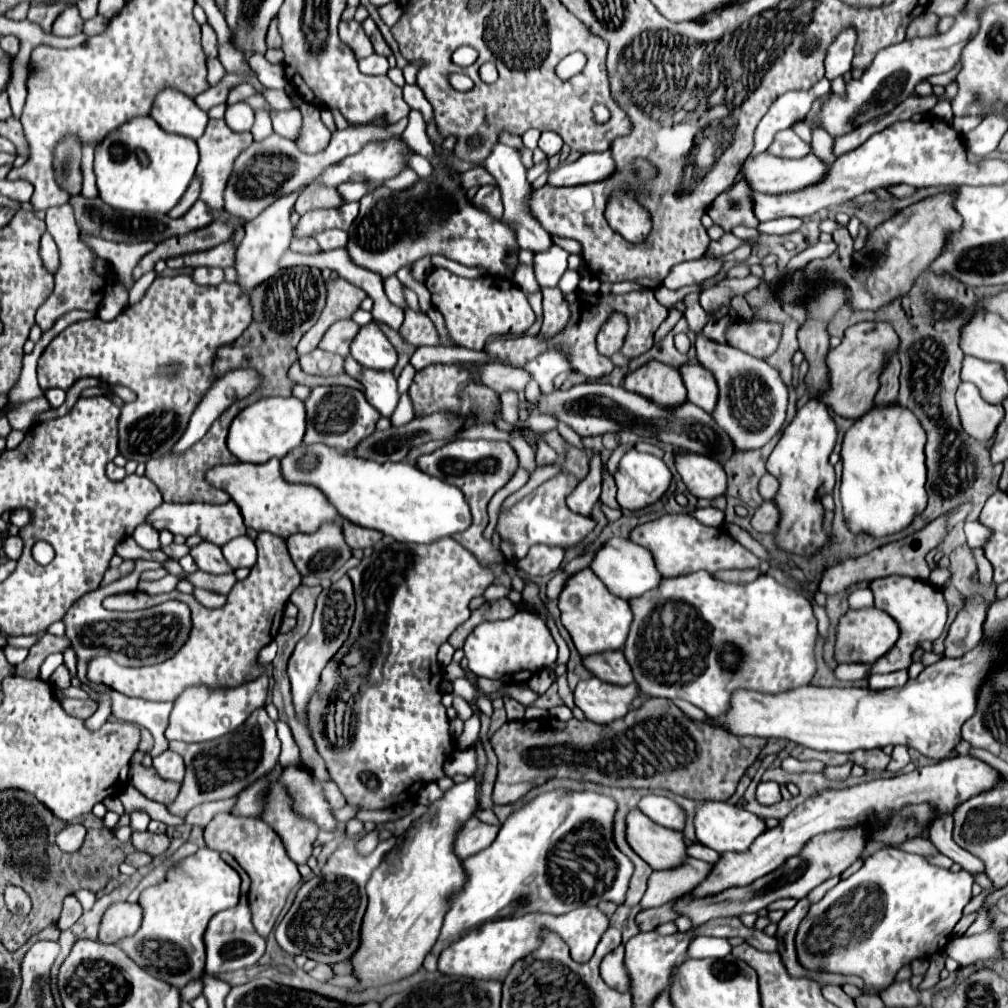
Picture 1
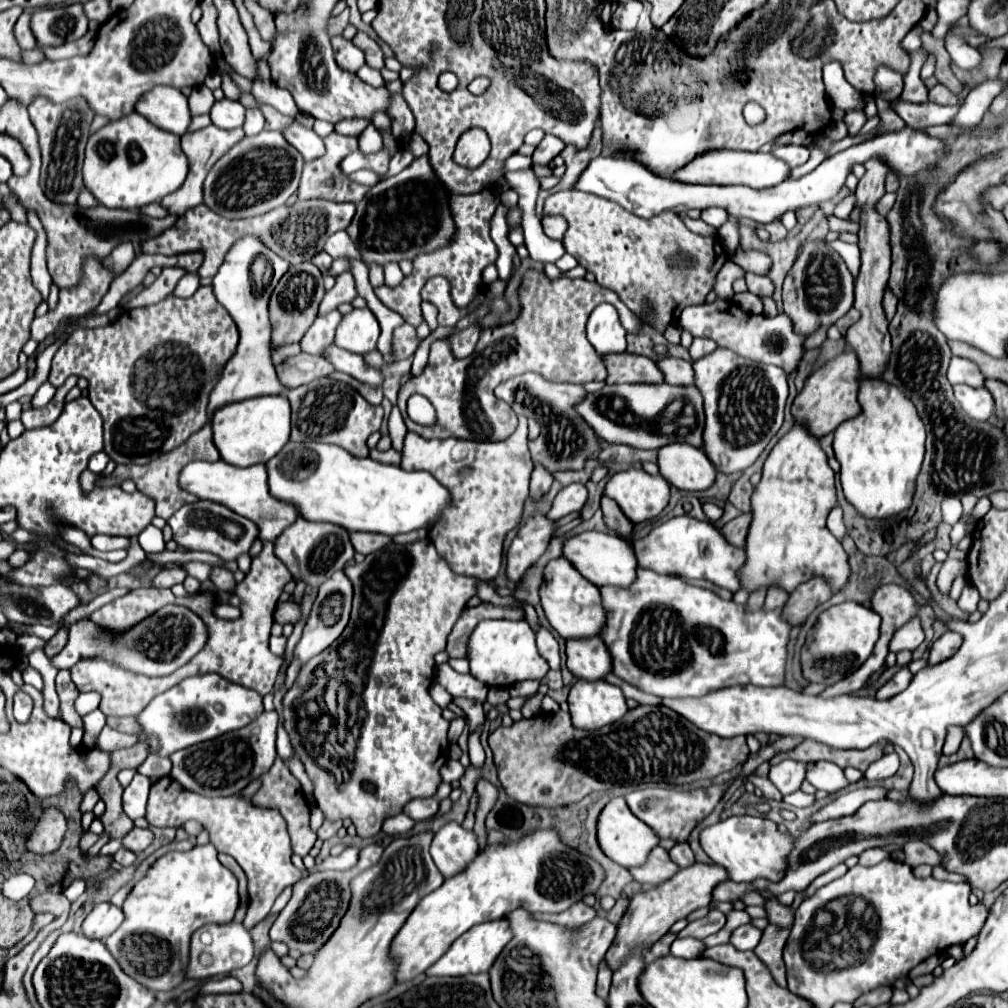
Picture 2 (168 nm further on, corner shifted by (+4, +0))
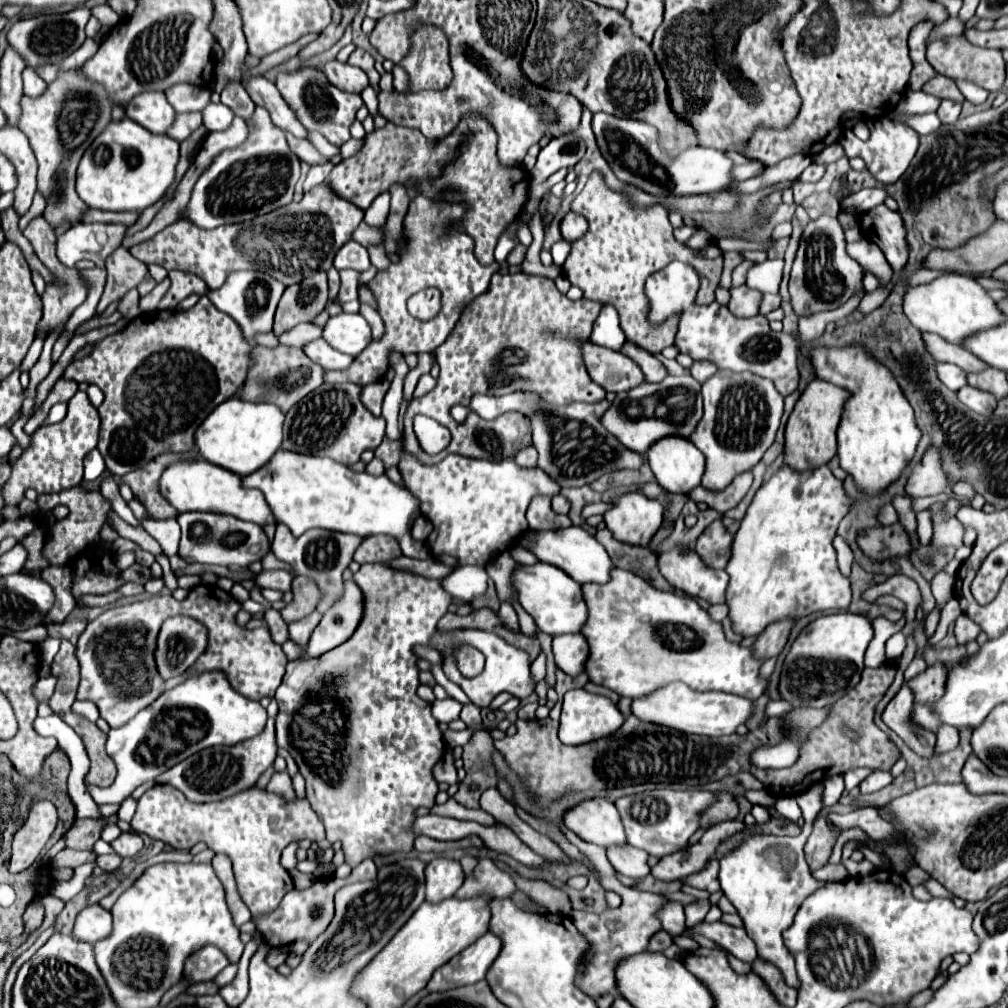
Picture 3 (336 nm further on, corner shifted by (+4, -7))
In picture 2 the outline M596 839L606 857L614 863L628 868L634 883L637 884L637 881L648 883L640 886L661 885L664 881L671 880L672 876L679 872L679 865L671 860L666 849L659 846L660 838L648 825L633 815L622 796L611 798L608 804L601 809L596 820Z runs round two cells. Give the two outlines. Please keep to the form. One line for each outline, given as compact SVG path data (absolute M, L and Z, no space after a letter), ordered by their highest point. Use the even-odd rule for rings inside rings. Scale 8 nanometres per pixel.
M615 796L601 809L596 820L596 839L606 857L624 868L636 868L647 861L651 849L659 846L660 838L643 821L633 815L622 796Z
M656 846L651 849L644 864L636 868L628 868L628 871L632 874L634 883L640 881L640 883L648 883L640 886L653 887L671 880L672 876L679 872L679 865L671 860L666 849Z

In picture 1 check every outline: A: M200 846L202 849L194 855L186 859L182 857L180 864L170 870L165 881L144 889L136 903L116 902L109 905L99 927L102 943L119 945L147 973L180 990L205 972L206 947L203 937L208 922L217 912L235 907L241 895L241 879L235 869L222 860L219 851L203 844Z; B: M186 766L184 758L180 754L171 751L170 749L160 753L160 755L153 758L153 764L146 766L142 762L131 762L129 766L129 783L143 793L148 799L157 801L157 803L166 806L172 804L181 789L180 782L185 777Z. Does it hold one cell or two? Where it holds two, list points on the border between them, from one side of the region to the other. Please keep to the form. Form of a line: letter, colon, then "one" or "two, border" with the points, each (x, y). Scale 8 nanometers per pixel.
A: two, border (137, 901), (142, 910), (140, 925), (129, 936), (125, 936), (119, 944)
B: two, border (153, 763), (153, 766), (162, 777), (179, 783)

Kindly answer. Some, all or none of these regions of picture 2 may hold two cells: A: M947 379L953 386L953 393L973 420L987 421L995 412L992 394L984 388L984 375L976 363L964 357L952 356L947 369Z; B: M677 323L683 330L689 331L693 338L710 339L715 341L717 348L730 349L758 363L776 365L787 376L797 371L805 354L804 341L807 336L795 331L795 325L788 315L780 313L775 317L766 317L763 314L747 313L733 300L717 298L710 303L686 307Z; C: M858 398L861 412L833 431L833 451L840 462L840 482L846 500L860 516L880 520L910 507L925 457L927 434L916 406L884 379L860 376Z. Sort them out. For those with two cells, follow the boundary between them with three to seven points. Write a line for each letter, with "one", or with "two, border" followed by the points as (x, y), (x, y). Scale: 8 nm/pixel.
A: two, border (953, 386), (957, 383), (963, 383), (974, 387), (983, 387)
B: one
C: one

